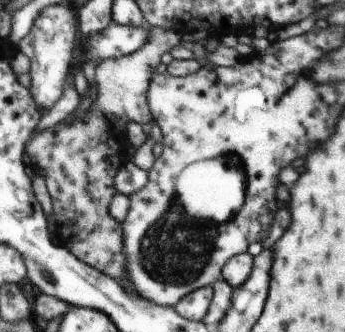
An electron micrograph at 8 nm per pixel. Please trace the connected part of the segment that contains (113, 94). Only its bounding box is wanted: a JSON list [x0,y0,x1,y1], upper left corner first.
[26,27,183,297]

